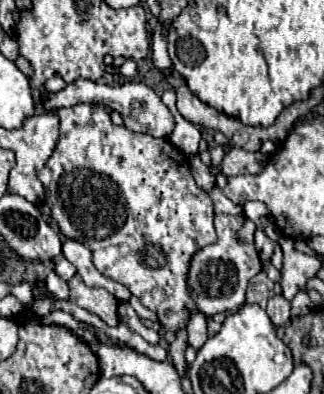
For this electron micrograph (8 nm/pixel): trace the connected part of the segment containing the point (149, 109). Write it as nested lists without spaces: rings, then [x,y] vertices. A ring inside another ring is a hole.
[[[80,78],[72,84],[68,84],[60,92],[44,94],[40,106],[44,110],[56,110],[56,108],[64,108],[64,106],[82,104],[82,102],[86,102],[86,104],[106,104],[112,110],[120,112],[122,118],[124,118],[124,126],[130,128],[132,132],[142,132],[142,134],[150,134],[150,136],[156,136],[156,138],[170,138],[170,134],[176,126],[172,112],[162,104],[160,96],[156,96],[156,92],[142,82],[126,82],[122,86],[106,86],[106,84],[96,84],[92,80]]]

